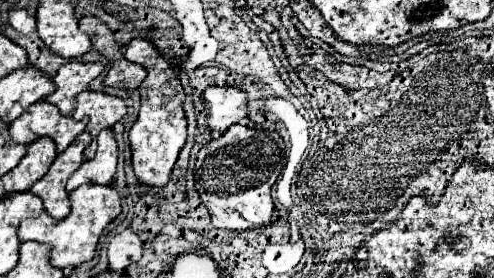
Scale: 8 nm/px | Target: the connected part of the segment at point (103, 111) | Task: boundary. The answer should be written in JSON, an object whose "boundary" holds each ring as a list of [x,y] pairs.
{"boundary":[[[85,90],[77,96],[77,106],[73,110],[73,116],[89,116],[89,124],[87,124],[87,132],[91,134],[91,144],[85,150],[85,158],[91,160],[95,156],[97,150],[97,134],[105,128],[111,128],[117,120],[121,120],[127,112],[127,104],[117,96],[109,96],[109,94],[101,94],[101,92],[91,92]]]}

